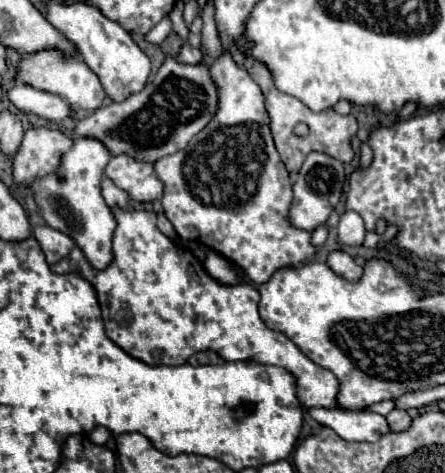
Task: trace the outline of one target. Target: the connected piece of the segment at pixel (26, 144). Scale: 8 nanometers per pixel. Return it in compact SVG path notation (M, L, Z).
M29 128L25 130L19 152L13 158L13 182L27 186L37 178L53 174L65 152L69 152L73 140L55 128Z

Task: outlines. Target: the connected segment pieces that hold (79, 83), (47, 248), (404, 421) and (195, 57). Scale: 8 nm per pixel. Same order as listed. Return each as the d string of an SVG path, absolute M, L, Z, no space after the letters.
M45 48L31 54L21 54L21 60L15 70L15 82L29 84L39 90L47 90L53 94L63 96L71 106L77 106L81 110L97 110L105 100L105 90L101 86L99 76L85 64L85 60L79 54L65 54L59 48Z
M49 226L33 228L33 236L39 242L49 266L59 262L61 258L65 258L69 254L69 250L75 246L75 242L67 234L59 232L55 228L49 228Z
M391 410L389 414L387 414L387 422L389 422L389 428L393 430L393 432L401 432L401 430L405 430L405 428L409 428L409 424L411 424L411 418L409 418L409 414L405 412L405 410Z
M183 44L181 50L177 52L175 60L181 62L181 64L199 64L203 60L203 54L201 54L201 50L197 50L197 48L189 46L189 44Z

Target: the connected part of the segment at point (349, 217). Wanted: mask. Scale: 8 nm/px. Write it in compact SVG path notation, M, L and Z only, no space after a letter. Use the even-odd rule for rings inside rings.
M347 210L347 212L341 216L341 220L339 220L337 232L339 232L339 240L341 240L343 244L361 246L361 244L363 244L363 238L365 238L363 218L361 218L357 212Z

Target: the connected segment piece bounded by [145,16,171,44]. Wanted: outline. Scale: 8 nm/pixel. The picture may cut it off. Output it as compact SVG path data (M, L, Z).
M165 16L155 28L151 28L151 32L145 36L151 44L161 44L167 36L171 34L171 20L169 20L169 16Z

